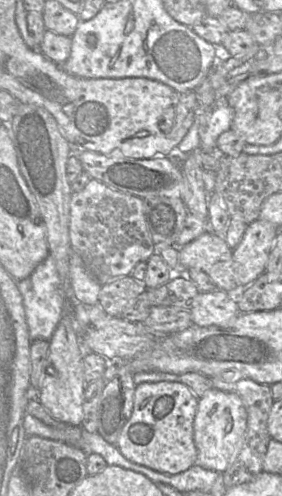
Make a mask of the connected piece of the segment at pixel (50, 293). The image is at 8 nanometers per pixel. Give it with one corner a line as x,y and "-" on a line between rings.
48,255
28,278
17,282
17,286
23,298
30,340
32,342
36,340
49,342
66,307
66,297
55,259

